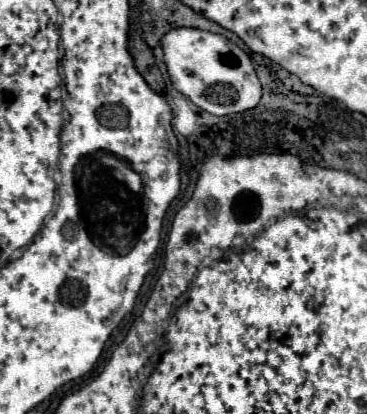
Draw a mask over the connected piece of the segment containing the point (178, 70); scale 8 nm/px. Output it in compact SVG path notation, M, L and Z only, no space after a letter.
M175 28L163 36L161 46L173 86L205 112L225 116L251 110L259 104L261 82L251 58L231 40L195 28Z

